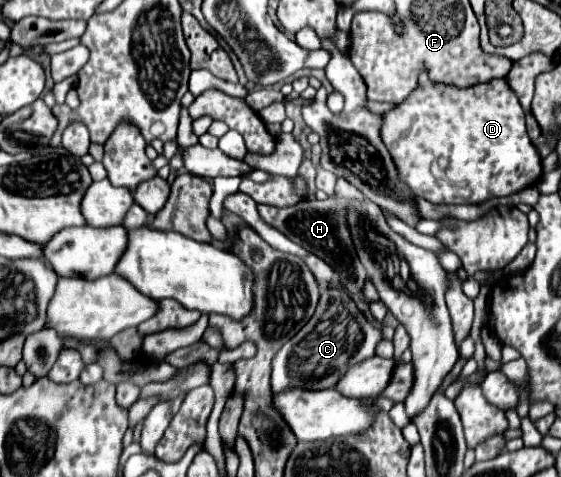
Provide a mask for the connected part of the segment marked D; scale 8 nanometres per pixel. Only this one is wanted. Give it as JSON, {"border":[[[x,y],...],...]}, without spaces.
{"border":[[[422,72],[418,87],[411,95],[396,108],[382,114],[380,138],[388,146],[394,164],[398,164],[398,178],[402,178],[416,196],[436,206],[480,204],[490,198],[522,192],[542,180],[542,158],[528,138],[524,108],[506,78],[456,88],[442,82],[430,82],[428,74]]]}

